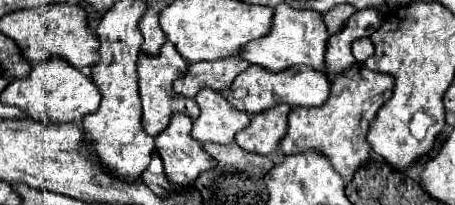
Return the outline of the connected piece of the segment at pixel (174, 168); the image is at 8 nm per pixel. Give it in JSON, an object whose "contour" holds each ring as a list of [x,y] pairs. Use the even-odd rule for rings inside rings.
{"contour":[[[173,113],[169,125],[155,137],[155,147],[163,159],[167,179],[181,187],[191,185],[203,171],[215,167],[213,157],[193,141],[191,123],[193,121],[185,113]]]}

